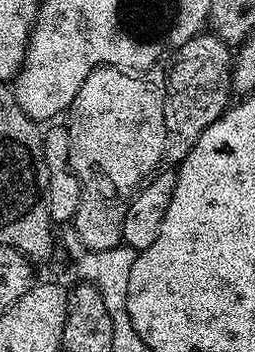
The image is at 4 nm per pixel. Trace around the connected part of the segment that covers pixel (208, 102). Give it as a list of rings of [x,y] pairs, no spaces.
[[[201,31],[196,36],[191,37],[186,43],[182,43],[182,47],[178,47],[177,49],[173,49],[172,52],[164,54],[155,65],[143,71],[135,73],[116,69],[113,65],[102,65],[99,69],[90,71],[90,75],[82,83],[82,87],[78,87],[78,95],[74,95],[72,107],[66,113],[66,118],[68,117],[66,126],[69,133],[68,167],[72,169],[74,175],[80,180],[81,191],[81,197],[78,199],[78,207],[74,218],[74,226],[78,239],[86,248],[92,251],[106,251],[107,248],[121,244],[122,223],[126,219],[128,205],[131,203],[133,197],[136,196],[140,186],[161,168],[162,163],[179,163],[183,161],[184,156],[190,151],[190,147],[194,147],[198,135],[202,135],[202,131],[206,131],[206,127],[210,127],[210,123],[217,121],[223,115],[224,110],[228,108],[230,104],[228,93],[230,94],[230,90],[232,89],[233,64],[234,53],[228,42],[223,41],[211,31]]]

